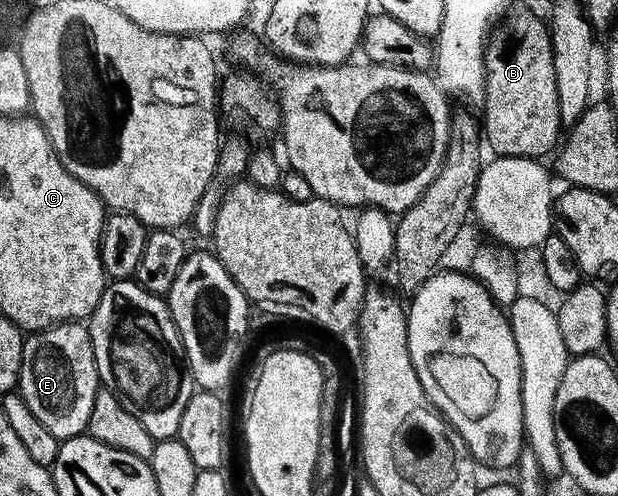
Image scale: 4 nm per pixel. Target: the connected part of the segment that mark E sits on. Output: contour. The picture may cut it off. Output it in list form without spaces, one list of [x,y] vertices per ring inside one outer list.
[[[85,322],[58,323],[55,327],[45,327],[42,331],[25,336],[17,390],[28,405],[28,409],[32,409],[32,413],[36,413],[36,417],[40,417],[40,421],[44,421],[44,425],[48,425],[48,429],[57,439],[60,441],[72,439],[76,435],[83,434],[89,428],[92,401],[99,389],[100,380],[94,364],[90,328]]]

